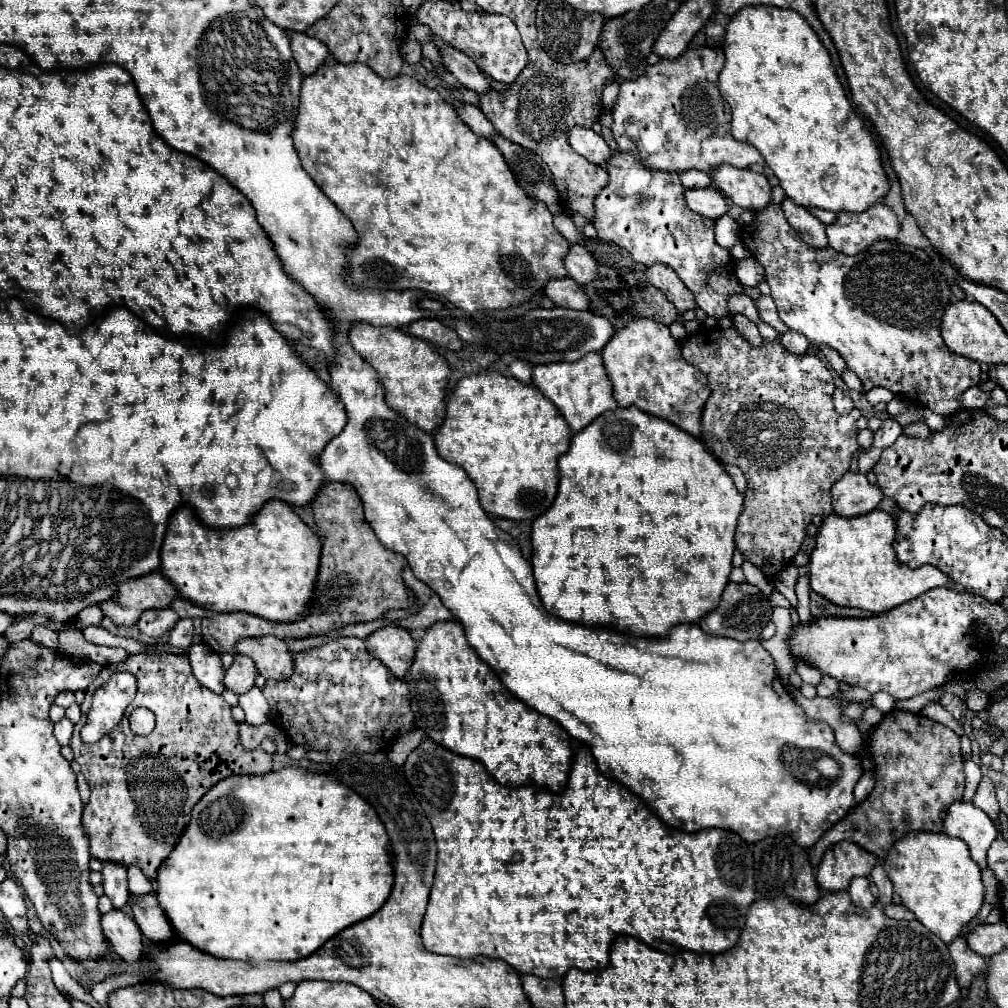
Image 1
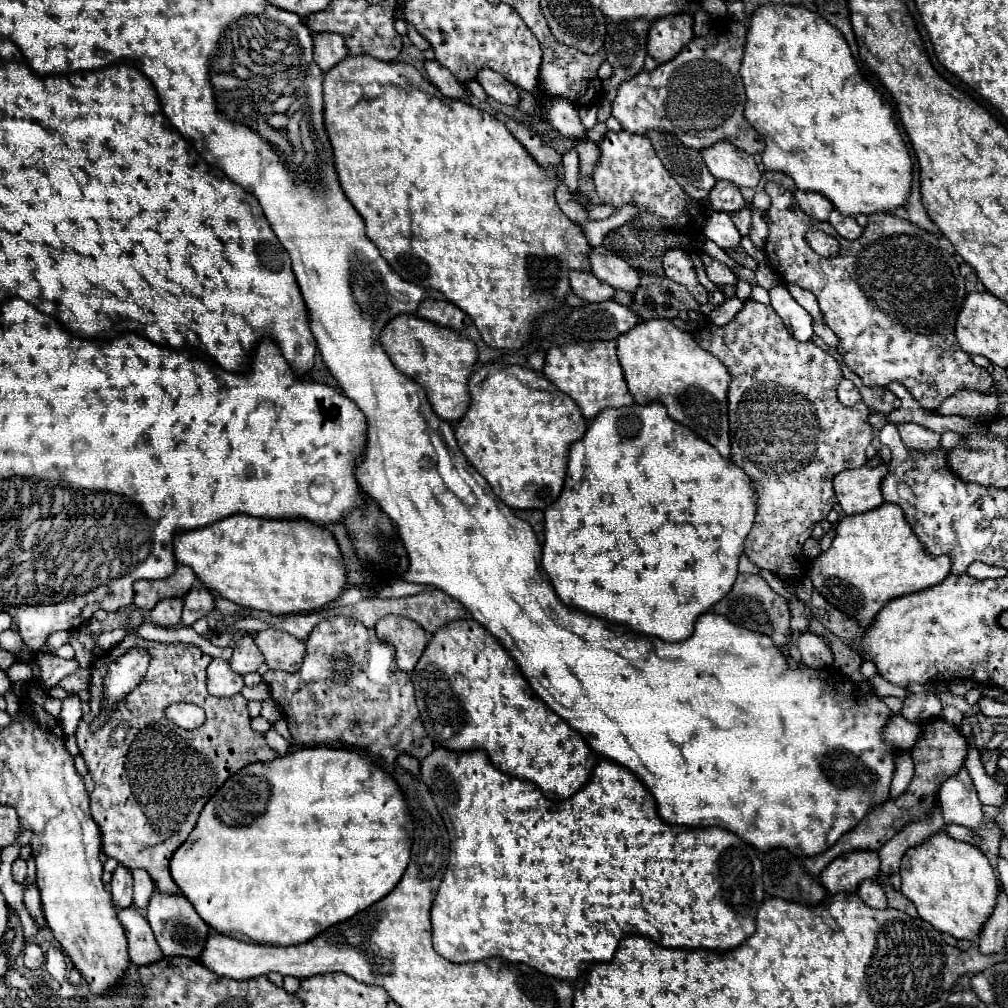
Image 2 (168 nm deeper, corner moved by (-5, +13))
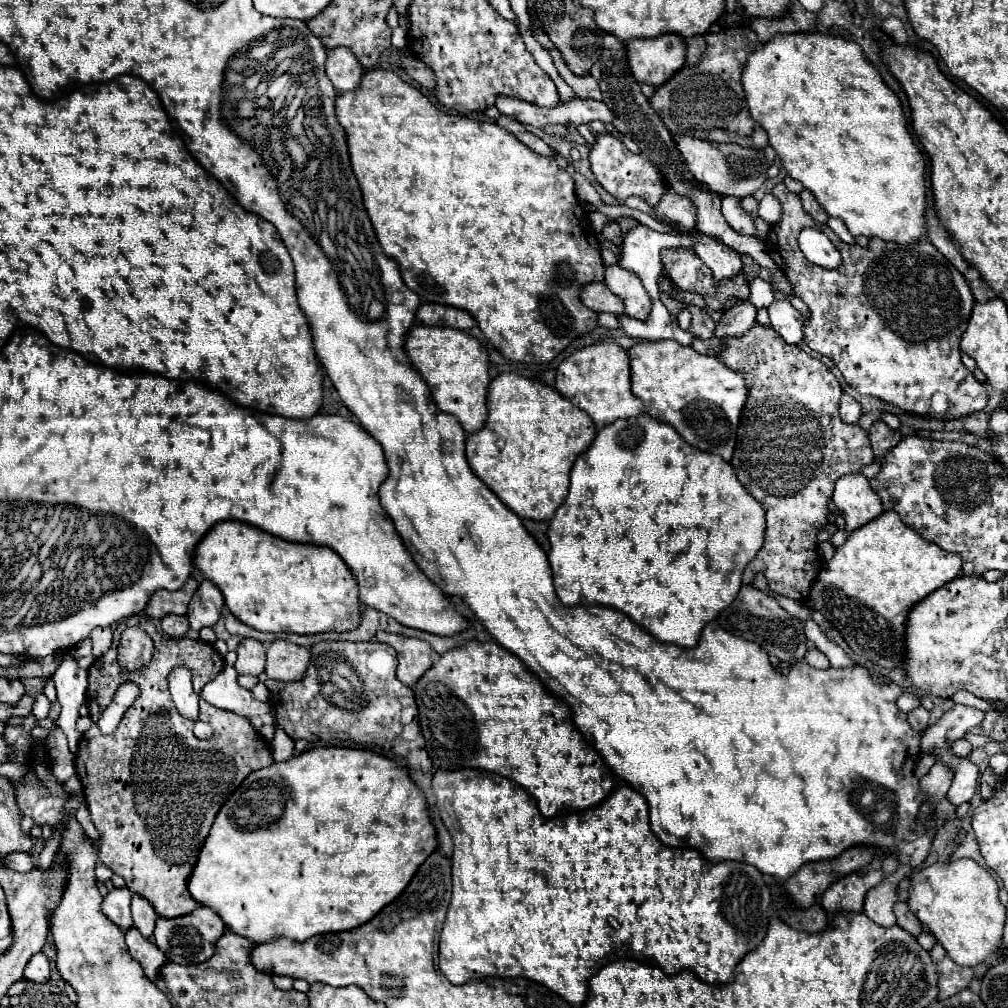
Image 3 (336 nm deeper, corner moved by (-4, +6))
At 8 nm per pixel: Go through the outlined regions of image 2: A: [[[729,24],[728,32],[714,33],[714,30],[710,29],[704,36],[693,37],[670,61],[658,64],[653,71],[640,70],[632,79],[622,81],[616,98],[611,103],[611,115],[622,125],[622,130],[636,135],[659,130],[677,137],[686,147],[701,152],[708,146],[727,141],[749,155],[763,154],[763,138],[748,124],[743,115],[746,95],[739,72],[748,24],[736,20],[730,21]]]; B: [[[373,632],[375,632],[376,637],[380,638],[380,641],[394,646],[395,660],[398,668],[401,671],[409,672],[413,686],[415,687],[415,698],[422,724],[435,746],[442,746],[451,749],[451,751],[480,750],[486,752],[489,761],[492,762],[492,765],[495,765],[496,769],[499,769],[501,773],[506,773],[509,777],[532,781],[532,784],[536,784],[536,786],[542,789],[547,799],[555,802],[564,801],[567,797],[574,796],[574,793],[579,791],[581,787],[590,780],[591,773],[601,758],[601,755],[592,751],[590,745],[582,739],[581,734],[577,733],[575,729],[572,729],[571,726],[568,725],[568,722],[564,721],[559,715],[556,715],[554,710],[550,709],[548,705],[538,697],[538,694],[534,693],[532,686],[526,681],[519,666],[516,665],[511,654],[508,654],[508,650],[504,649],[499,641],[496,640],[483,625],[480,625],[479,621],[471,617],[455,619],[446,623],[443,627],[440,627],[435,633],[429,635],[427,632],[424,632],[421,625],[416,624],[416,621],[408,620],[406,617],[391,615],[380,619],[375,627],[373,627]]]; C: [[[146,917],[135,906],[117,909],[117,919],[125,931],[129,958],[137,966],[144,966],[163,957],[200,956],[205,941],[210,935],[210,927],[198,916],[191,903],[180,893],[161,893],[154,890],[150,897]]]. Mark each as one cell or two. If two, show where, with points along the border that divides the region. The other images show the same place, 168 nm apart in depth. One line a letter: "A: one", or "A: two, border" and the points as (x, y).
A: one
B: two, border (430, 635), (419, 658), (409, 672)
C: two, border (146, 917), (153, 937), (163, 956)

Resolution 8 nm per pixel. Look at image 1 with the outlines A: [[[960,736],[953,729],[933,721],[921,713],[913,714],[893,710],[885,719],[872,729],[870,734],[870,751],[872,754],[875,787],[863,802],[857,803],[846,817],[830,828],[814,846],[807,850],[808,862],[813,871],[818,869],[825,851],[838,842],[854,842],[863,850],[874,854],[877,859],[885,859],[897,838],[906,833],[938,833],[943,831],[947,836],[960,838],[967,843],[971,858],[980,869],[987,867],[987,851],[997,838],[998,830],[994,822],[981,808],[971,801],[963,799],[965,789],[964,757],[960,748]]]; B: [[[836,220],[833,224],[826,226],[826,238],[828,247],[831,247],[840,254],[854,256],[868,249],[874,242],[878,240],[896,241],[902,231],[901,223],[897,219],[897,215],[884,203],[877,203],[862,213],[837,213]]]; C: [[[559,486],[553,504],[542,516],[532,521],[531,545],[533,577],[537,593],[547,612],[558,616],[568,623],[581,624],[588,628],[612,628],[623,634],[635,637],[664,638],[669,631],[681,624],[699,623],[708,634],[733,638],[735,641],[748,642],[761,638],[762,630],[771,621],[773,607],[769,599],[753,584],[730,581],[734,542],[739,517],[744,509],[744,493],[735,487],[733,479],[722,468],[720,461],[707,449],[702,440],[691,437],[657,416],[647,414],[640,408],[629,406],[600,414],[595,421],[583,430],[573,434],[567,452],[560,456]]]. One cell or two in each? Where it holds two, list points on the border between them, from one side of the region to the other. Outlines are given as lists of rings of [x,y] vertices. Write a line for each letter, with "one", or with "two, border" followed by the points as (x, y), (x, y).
A: two, border (962, 799), (954, 800), (943, 812), (941, 816), (942, 830)
B: one
C: two, border (729, 580), (723, 589), (718, 604), (697, 622)

